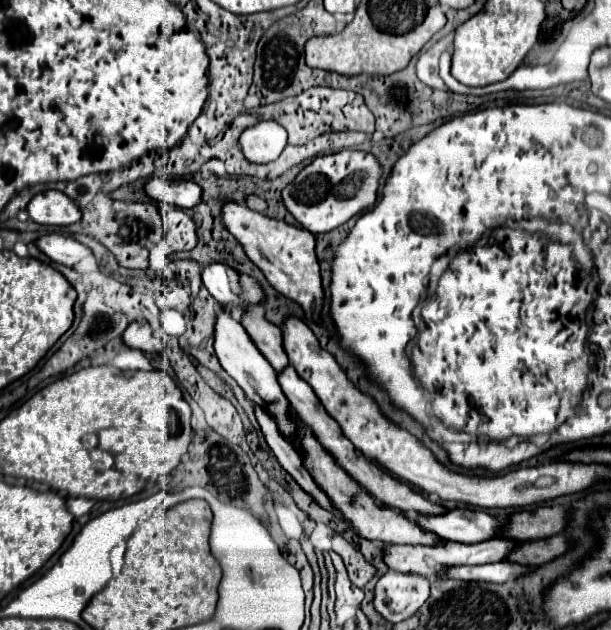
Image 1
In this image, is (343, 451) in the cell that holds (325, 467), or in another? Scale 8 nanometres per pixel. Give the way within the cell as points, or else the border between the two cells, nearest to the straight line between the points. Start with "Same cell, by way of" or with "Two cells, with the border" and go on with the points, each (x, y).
Two cells, with the border (309, 429), (316, 437), (316, 440), (324, 447), (324, 450), (327, 450), (332, 455), (336, 464), (343, 468), (362, 488)

